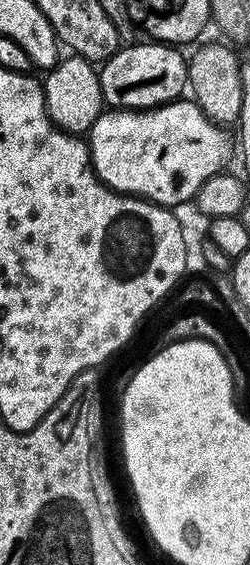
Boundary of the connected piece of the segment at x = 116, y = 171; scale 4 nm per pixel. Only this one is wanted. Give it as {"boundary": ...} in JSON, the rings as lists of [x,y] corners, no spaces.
{"boundary":[[[180,97],[163,107],[152,107],[150,111],[107,109],[97,117],[89,132],[91,166],[99,181],[112,191],[118,191],[120,195],[142,197],[172,209],[179,203],[194,200],[204,181],[224,170],[223,133],[224,128],[211,122],[198,104],[187,97]]]}

